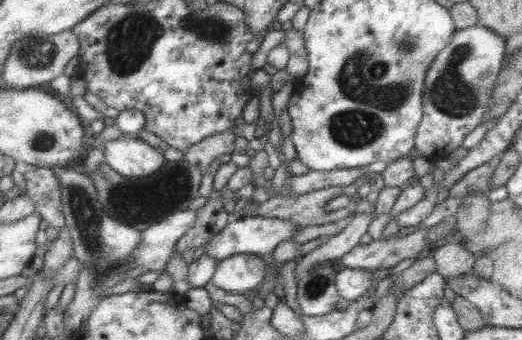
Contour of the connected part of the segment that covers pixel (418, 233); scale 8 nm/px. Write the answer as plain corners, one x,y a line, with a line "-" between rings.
412,228
410,230
402,230
387,239
373,240
367,245
357,245
351,251
341,256
337,263
349,269
388,269
397,265
404,259
415,257
418,254
423,254
428,248
429,242
425,239
428,229

